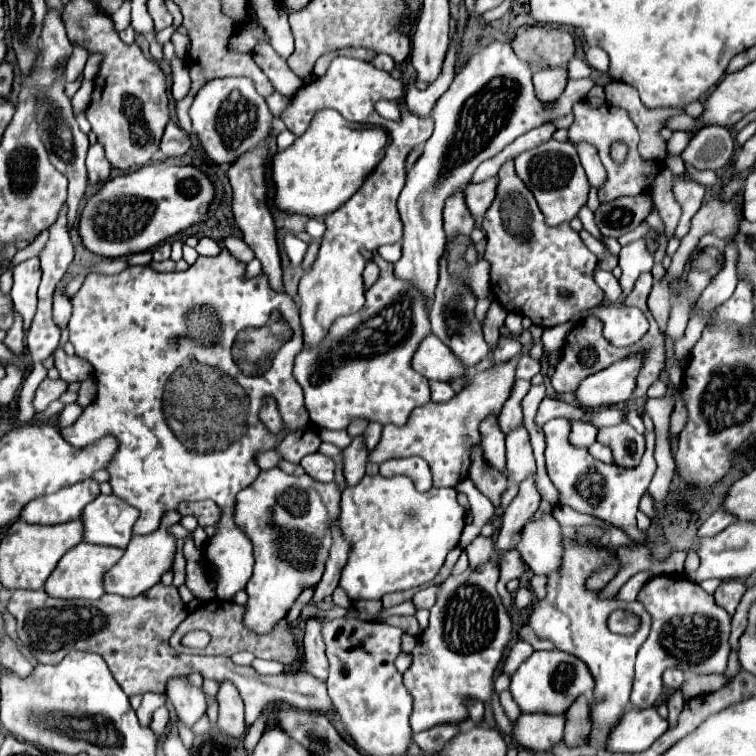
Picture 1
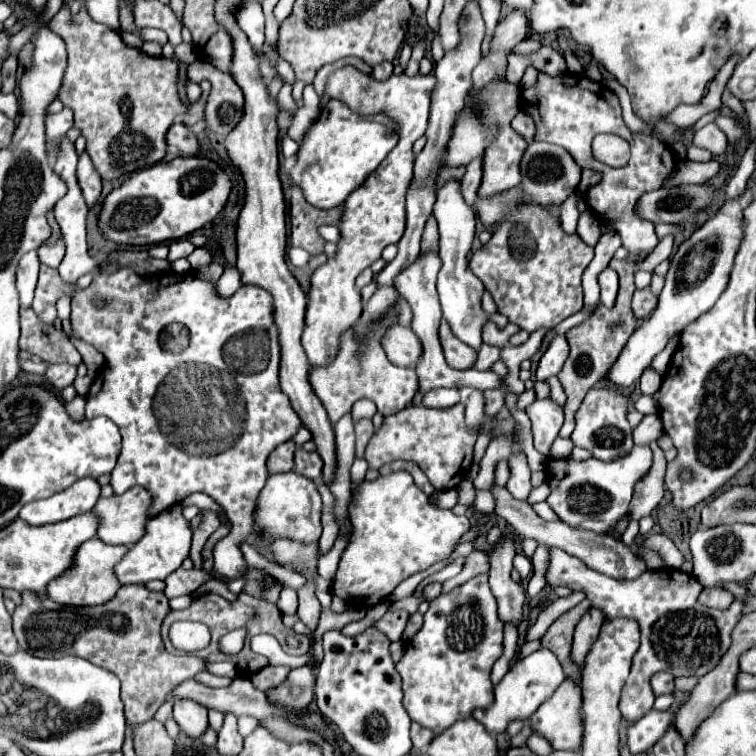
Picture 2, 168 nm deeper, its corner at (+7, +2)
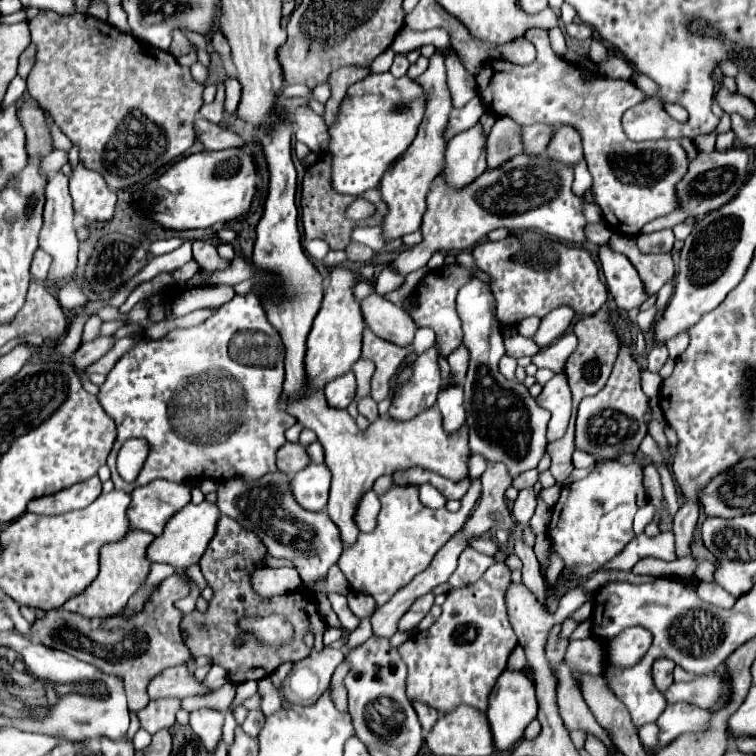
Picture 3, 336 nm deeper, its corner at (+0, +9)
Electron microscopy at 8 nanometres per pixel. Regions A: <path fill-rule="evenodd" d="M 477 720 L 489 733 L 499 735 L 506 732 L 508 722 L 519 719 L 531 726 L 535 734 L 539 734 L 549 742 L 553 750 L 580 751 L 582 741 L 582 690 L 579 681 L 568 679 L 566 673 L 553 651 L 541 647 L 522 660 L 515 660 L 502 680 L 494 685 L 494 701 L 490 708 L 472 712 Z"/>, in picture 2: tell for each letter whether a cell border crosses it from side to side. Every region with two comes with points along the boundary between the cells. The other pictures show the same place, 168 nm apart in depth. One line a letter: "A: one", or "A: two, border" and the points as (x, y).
A: two, border (566, 677), (549, 697), (523, 720)

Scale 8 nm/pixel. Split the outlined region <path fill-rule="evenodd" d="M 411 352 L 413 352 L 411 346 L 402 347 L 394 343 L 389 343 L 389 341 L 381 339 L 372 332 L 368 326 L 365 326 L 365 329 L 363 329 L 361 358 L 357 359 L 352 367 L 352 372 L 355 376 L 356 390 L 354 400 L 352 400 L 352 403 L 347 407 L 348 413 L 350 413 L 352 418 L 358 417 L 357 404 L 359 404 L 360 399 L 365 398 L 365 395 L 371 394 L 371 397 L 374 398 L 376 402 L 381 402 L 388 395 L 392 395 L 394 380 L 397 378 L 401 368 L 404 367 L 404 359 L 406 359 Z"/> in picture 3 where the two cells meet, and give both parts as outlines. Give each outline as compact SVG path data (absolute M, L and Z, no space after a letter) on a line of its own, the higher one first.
M365 326L361 358L372 361L374 365L374 374L370 379L370 394L376 402L381 402L388 395L392 395L394 380L404 367L404 359L411 352L413 352L411 346L402 347L389 343Z
M360 358L356 363L353 363L352 372L355 376L355 398L347 407L348 413L352 418L358 417L357 404L360 399L365 398L365 395L370 394L370 379L374 374L374 365L372 361Z

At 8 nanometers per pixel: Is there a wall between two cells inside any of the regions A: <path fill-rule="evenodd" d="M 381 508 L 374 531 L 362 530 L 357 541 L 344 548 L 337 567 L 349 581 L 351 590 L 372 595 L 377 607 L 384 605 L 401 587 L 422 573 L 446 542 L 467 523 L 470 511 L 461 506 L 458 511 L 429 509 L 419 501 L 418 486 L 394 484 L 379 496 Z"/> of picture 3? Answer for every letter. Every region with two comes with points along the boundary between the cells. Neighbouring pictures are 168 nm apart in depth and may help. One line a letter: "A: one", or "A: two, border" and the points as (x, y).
A: one

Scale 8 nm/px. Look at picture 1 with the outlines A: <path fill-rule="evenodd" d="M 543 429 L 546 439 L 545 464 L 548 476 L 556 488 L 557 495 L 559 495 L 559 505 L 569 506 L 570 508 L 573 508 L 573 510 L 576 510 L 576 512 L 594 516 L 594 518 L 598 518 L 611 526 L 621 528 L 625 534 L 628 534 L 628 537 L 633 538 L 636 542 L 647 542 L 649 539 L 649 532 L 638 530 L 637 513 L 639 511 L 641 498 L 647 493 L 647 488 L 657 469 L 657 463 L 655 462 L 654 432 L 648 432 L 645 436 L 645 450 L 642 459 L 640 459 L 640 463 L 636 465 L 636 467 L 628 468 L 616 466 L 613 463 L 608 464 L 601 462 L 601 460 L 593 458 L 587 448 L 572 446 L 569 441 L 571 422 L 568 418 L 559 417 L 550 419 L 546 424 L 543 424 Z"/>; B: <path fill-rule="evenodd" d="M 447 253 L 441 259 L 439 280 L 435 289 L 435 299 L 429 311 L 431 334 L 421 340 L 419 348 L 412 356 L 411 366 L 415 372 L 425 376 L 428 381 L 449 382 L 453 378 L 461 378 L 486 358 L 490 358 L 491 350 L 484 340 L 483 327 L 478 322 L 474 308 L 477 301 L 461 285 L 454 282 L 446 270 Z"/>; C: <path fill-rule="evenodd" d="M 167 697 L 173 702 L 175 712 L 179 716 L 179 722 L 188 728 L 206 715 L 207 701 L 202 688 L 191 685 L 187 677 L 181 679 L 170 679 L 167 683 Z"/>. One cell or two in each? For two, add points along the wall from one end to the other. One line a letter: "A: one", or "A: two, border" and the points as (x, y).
A: one
B: two, border (431, 334), (433, 333), (471, 370)
C: one

